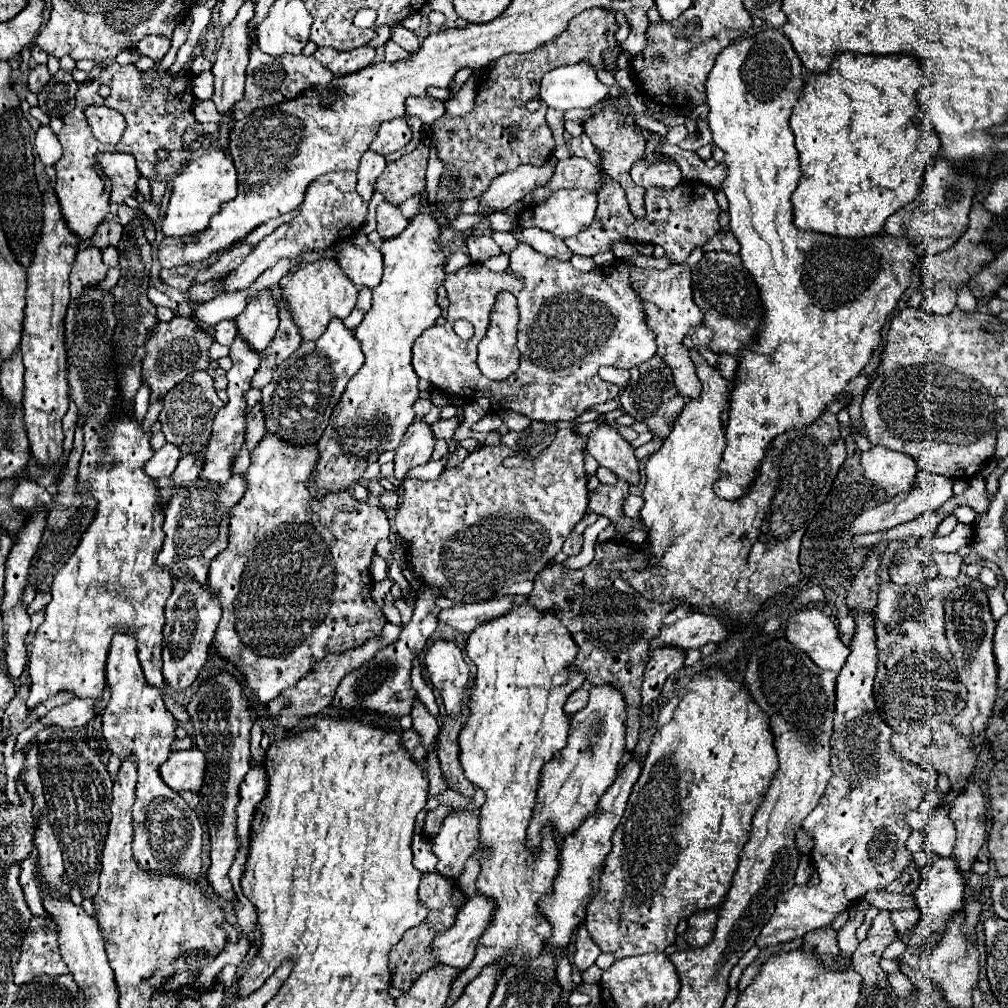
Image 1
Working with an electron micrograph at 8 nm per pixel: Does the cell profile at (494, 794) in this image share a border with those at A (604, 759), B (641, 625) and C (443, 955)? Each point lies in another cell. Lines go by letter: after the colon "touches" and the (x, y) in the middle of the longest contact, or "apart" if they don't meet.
A: touches (536, 795)
B: touches (567, 630)
C: touches (487, 925)

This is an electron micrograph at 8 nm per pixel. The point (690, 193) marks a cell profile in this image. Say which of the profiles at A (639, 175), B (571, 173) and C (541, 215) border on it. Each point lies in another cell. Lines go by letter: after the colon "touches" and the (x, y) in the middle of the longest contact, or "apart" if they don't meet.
A: touches (664, 187)
B: touches (600, 179)
C: touches (590, 222)

